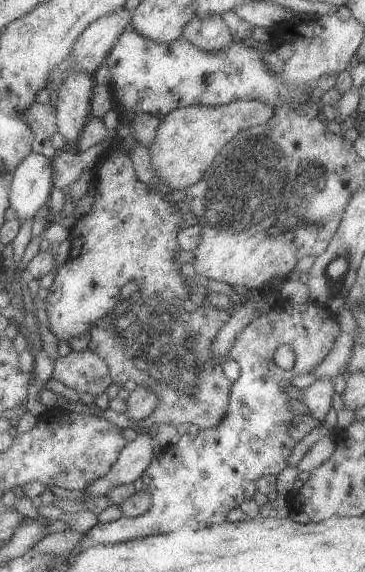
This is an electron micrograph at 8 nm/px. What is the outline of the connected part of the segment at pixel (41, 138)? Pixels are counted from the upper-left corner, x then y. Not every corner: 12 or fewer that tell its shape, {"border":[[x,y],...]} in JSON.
{"border":[[31,104],[23,118],[34,133],[32,153],[54,160],[56,111],[51,104]]}

